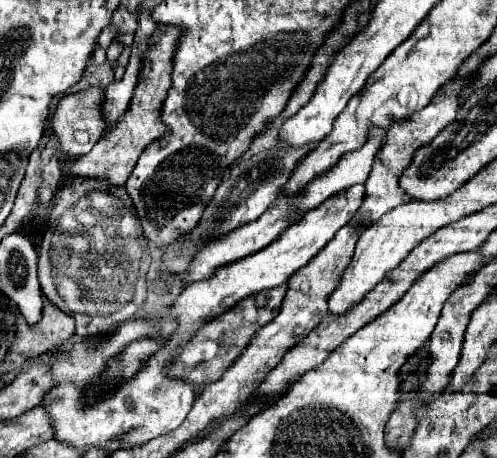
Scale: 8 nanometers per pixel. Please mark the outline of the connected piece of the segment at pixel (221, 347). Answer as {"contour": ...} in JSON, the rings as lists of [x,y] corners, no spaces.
{"contour":[[[281,285],[281,287],[275,287],[273,291],[265,291],[265,293],[259,293],[255,297],[249,297],[249,299],[237,303],[225,315],[221,315],[215,321],[201,327],[197,331],[197,335],[185,345],[185,349],[177,357],[173,375],[189,379],[193,385],[217,381],[221,377],[221,373],[225,373],[225,369],[239,357],[239,353],[249,343],[253,333],[259,327],[267,325],[279,313],[279,307],[281,307],[281,301],[285,297],[285,291],[287,291],[287,285]]]}

